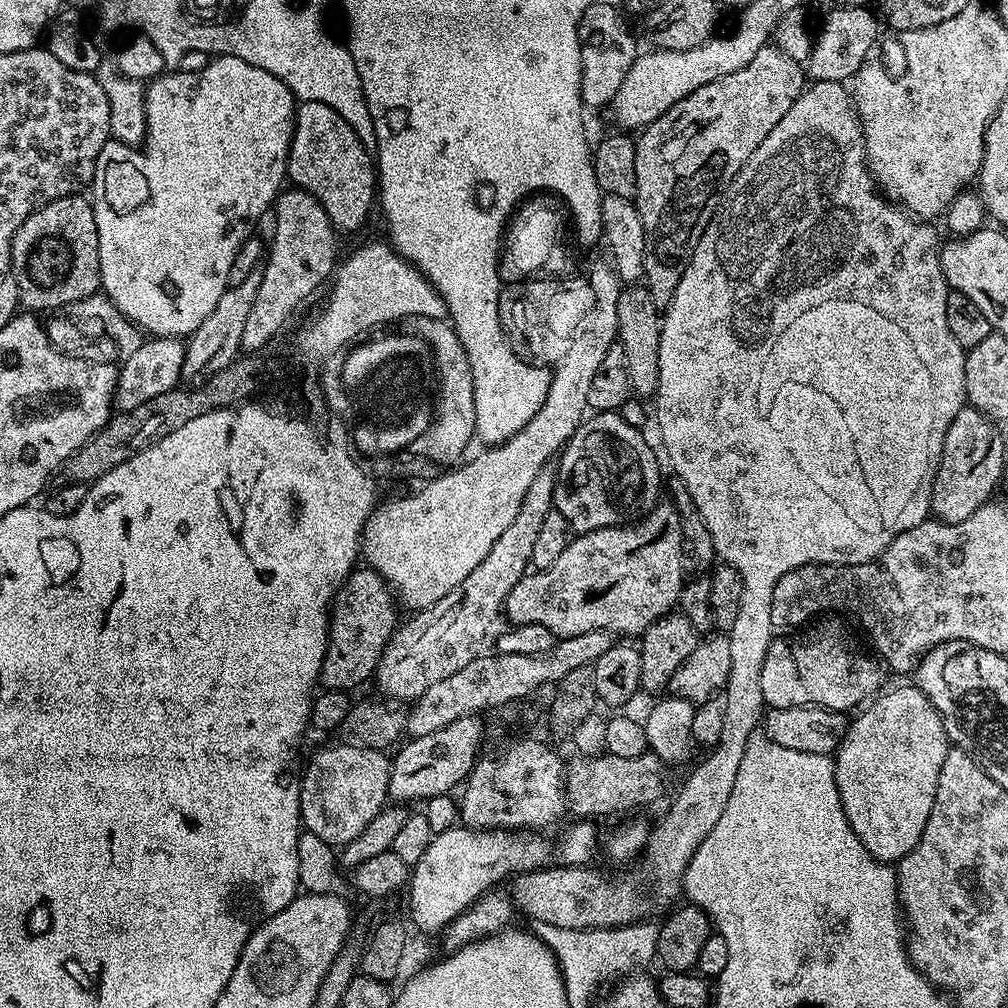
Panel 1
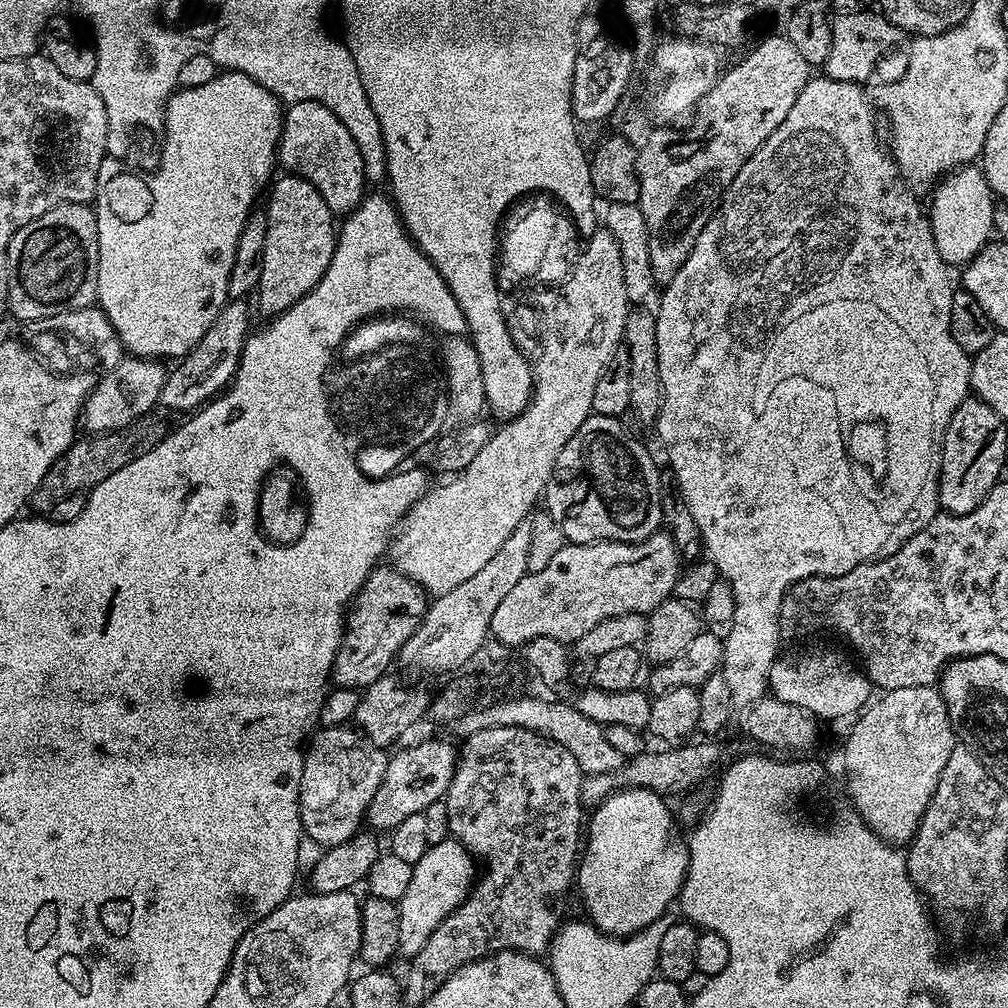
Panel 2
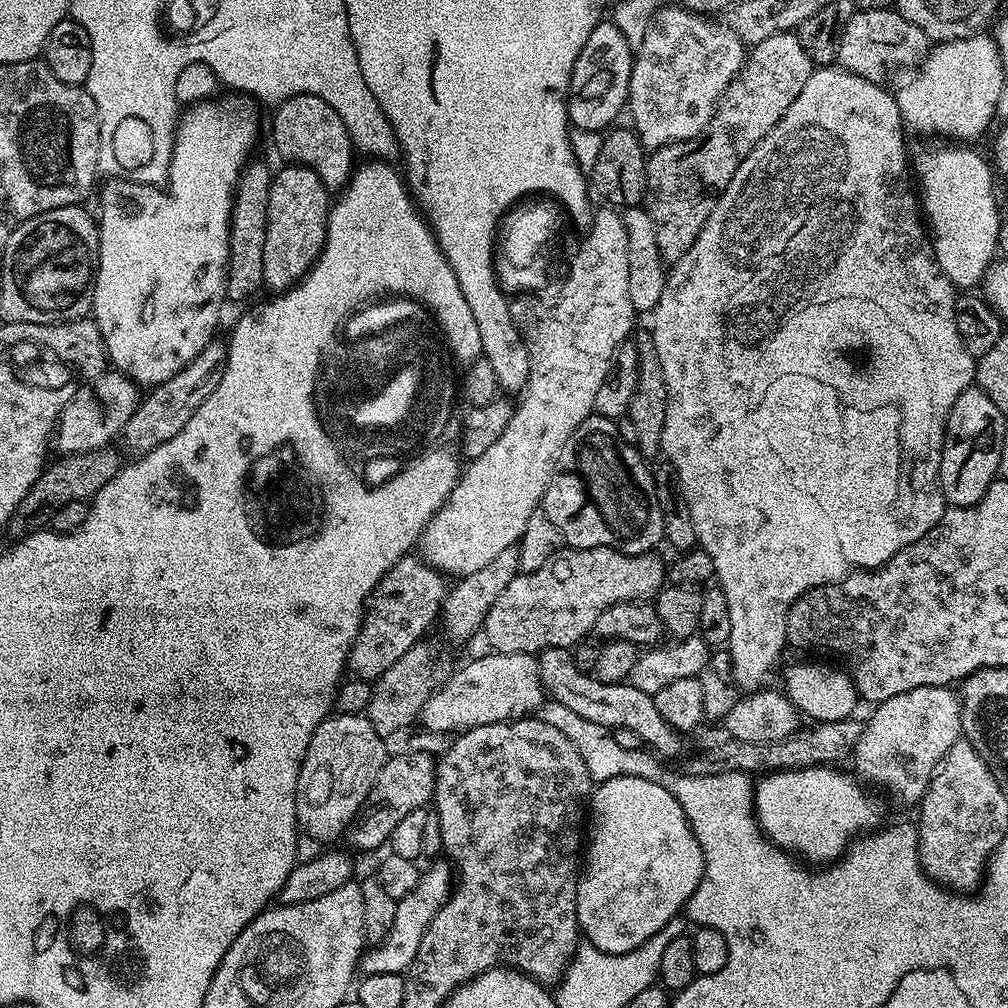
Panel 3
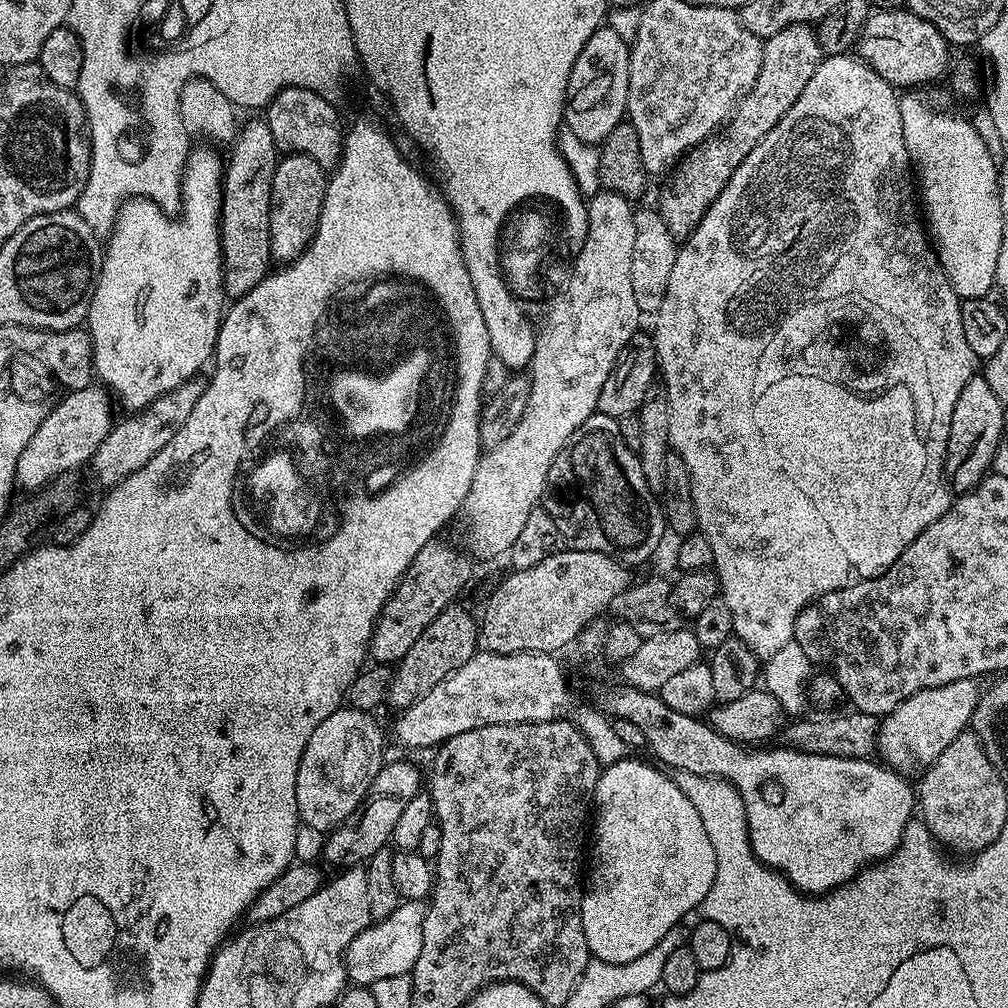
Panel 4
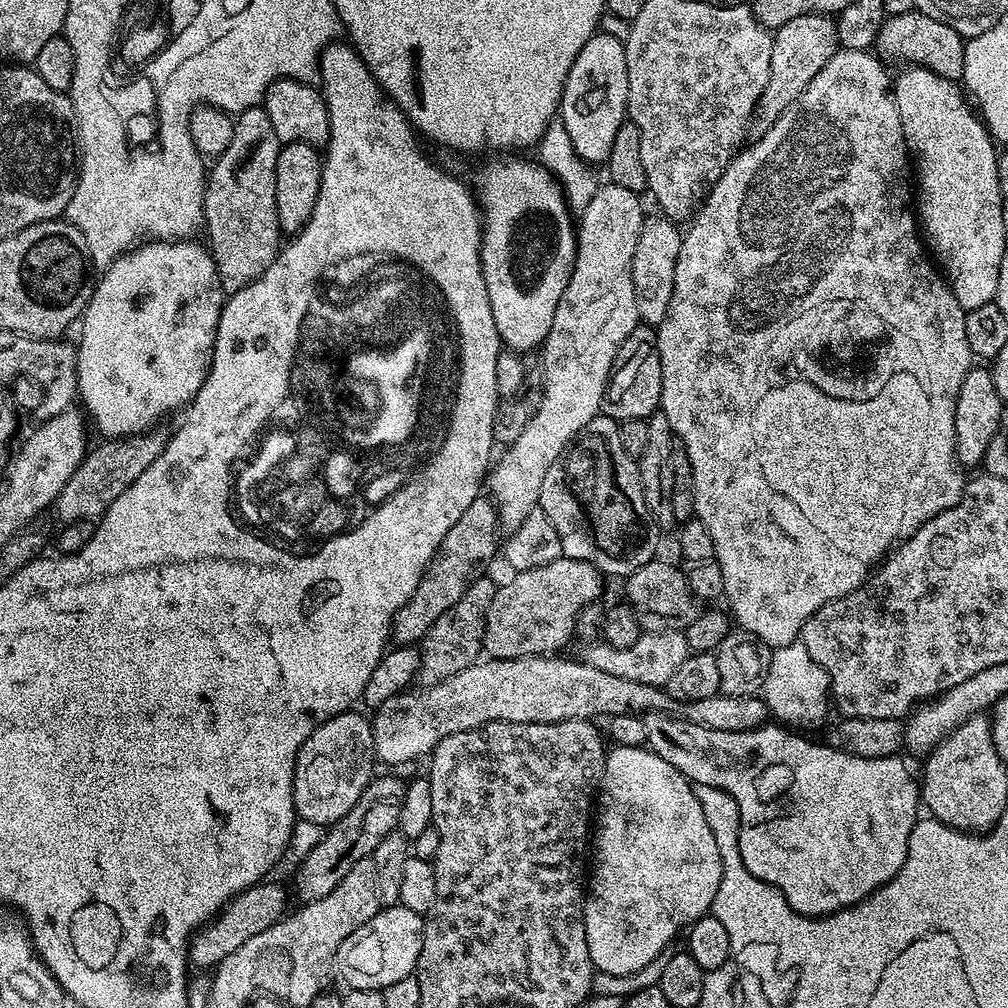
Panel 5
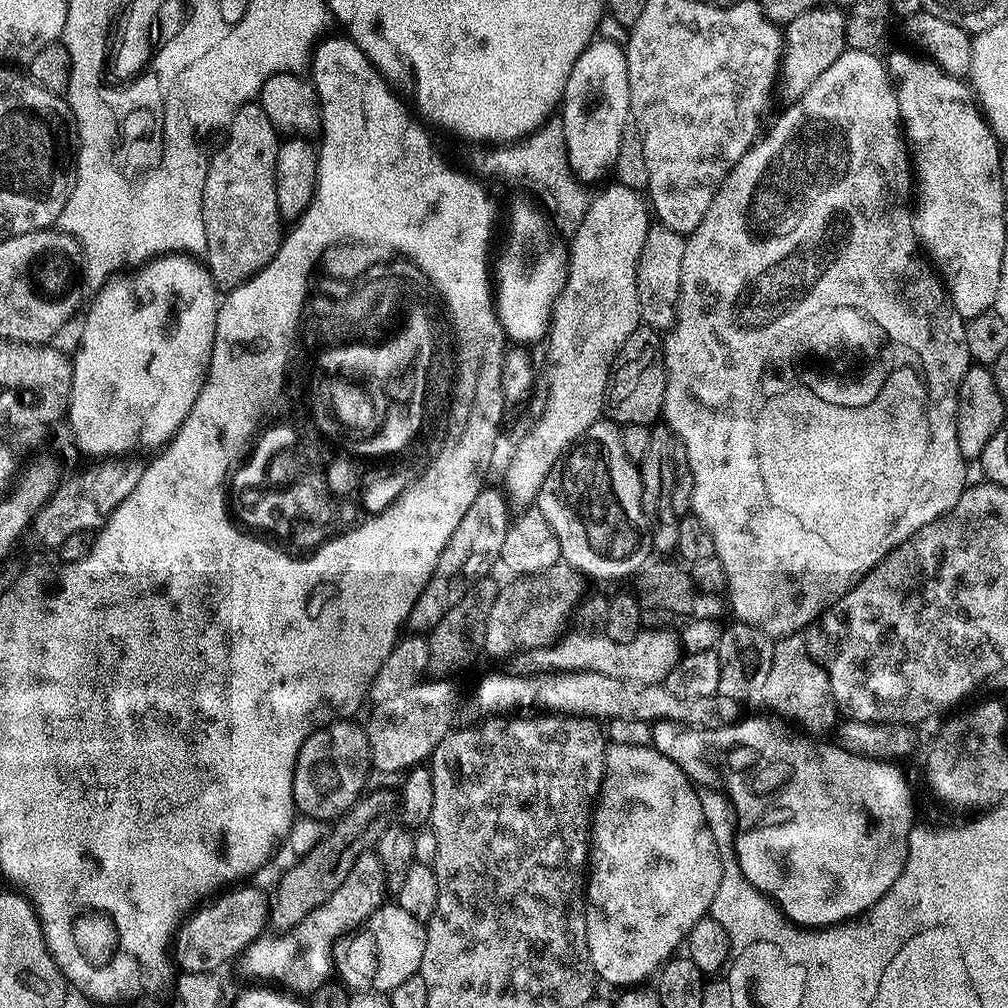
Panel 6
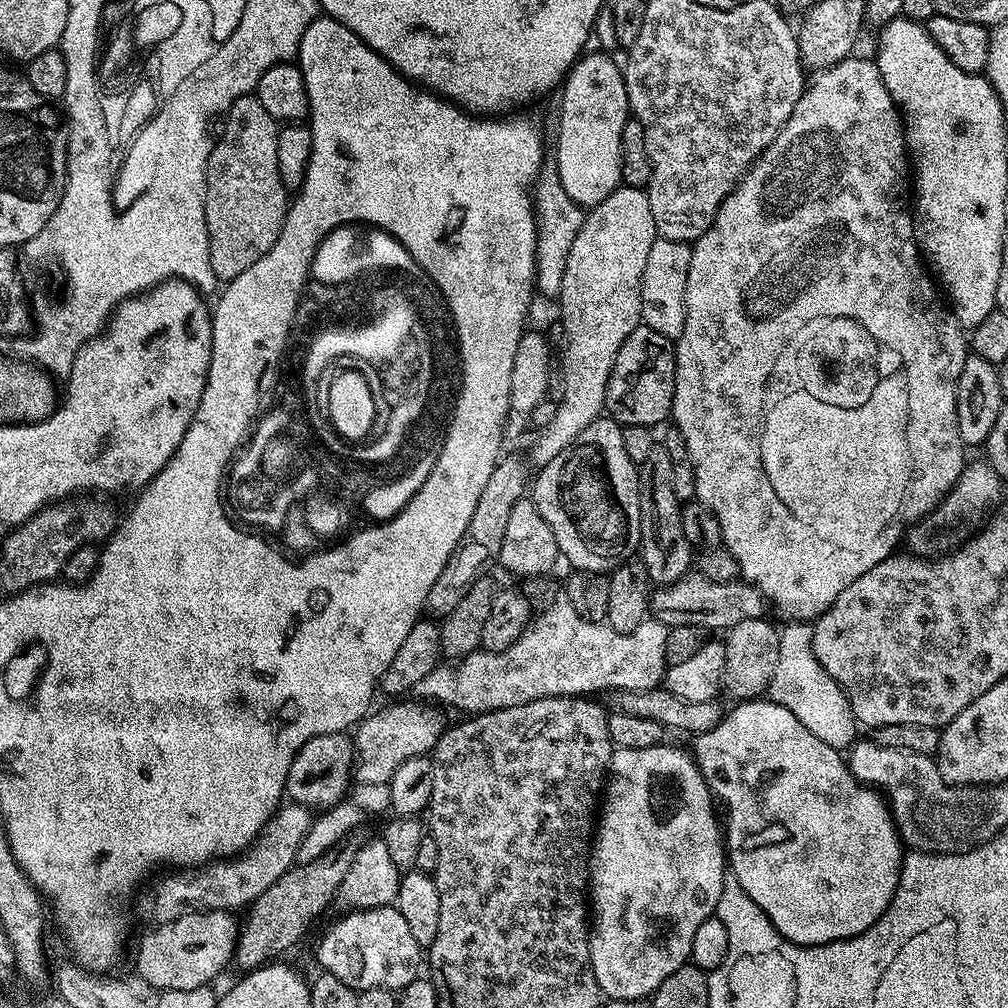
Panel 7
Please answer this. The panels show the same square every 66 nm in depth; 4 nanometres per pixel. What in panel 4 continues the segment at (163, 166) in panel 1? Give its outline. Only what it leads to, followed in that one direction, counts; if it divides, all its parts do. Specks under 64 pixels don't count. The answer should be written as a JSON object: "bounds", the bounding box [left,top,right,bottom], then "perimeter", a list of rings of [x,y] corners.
{"bounds":[86,147,226,410],"perimeter":[[[193,147],[184,166],[184,181],[182,182],[182,194],[180,195],[180,211],[173,218],[169,213],[162,211],[158,205],[143,198],[125,200],[116,213],[116,223],[112,225],[112,231],[106,240],[106,251],[102,256],[100,266],[100,278],[97,283],[92,301],[88,307],[86,317],[86,331],[92,340],[92,366],[97,381],[115,399],[124,410],[139,410],[145,408],[150,402],[162,398],[170,390],[182,386],[188,380],[197,379],[201,375],[204,363],[213,359],[216,351],[216,339],[220,333],[220,322],[226,311],[226,297],[224,295],[224,263],[220,257],[220,200],[224,196],[224,164],[222,156],[215,152],[215,147]]]}

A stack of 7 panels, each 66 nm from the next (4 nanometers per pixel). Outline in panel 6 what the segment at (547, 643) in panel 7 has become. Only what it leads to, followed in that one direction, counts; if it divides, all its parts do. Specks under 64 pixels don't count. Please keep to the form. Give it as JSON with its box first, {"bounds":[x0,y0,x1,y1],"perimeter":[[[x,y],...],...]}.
{"bounds":[530,626,682,684],"perimeter":[[[664,626],[645,627],[634,638],[630,638],[630,642],[614,642],[614,638],[596,630],[575,631],[565,631],[547,647],[535,649],[530,656],[536,667],[533,669],[540,674],[597,672],[610,674],[610,678],[626,678],[626,682],[663,684],[682,655],[679,635]]]}

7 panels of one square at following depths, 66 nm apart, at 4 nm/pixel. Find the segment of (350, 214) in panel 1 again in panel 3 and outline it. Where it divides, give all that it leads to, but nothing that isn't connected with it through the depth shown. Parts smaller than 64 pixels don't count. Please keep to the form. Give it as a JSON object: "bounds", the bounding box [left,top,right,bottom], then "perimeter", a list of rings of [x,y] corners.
{"bounds":[272,94,354,190],"perimeter":[[[310,94],[291,96],[275,105],[273,112],[276,113],[272,116],[272,144],[281,161],[301,164],[314,170],[314,174],[322,178],[329,190],[343,189],[354,171],[354,149],[340,115],[322,102],[322,98]]]}

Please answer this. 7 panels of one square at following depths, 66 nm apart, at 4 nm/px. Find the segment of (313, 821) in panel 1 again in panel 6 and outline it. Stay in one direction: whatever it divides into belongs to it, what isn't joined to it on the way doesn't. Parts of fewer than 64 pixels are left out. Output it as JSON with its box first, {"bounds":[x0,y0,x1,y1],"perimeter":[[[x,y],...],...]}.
{"bounds":[292,719,372,822],"perimeter":[[[355,719],[335,720],[333,724],[318,729],[302,746],[302,750],[296,759],[296,769],[294,770],[294,782],[292,783],[292,793],[296,810],[300,816],[309,816],[315,820],[325,822],[335,821],[344,815],[365,791],[364,783],[368,780],[368,772],[372,768],[372,755],[368,746],[368,734],[363,723],[355,724]]]}

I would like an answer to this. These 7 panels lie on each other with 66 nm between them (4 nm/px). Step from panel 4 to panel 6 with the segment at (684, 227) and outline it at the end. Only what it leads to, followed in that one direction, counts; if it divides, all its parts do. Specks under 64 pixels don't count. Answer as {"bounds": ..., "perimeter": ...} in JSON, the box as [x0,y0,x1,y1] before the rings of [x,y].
{"bounds":[778,6,847,102],"perimeter":[[[825,6],[811,8],[806,14],[798,14],[783,29],[784,52],[780,56],[780,75],[778,92],[791,102],[799,98],[806,90],[810,90],[810,82],[823,74],[828,67],[846,50],[847,15],[836,8]]]}

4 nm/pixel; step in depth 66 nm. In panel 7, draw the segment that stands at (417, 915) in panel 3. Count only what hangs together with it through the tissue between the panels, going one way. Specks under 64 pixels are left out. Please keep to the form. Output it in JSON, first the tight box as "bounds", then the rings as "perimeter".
{"bounds":[316,906,422,993],"perimeter":[[[394,906],[362,908],[345,911],[343,915],[320,936],[316,960],[323,971],[342,978],[342,982],[355,988],[357,993],[371,988],[399,990],[418,978],[416,971],[422,968],[422,949],[398,909]]]}

